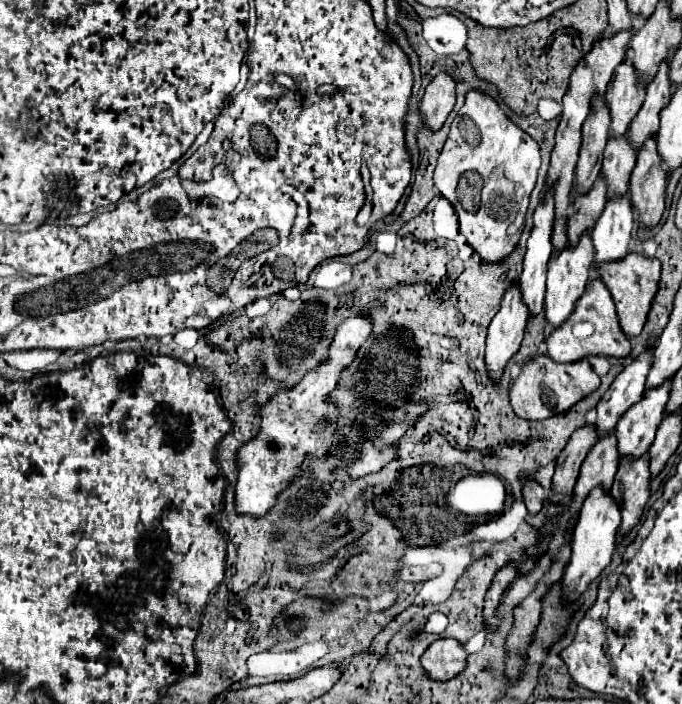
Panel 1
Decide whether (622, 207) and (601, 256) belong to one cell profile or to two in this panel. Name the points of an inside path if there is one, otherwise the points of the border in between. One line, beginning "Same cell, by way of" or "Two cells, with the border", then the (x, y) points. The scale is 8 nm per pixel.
Same cell, by way of (612, 240)

